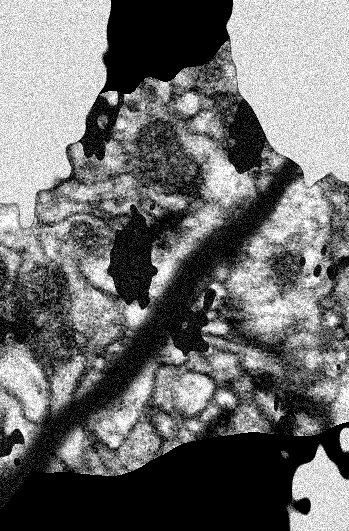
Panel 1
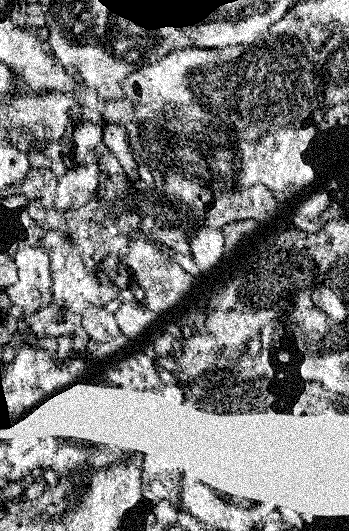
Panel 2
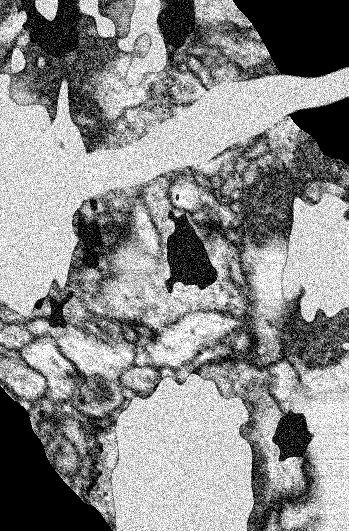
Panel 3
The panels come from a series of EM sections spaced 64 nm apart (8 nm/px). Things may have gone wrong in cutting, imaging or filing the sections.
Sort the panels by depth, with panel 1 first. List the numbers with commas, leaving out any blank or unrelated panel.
1, 2, 3

